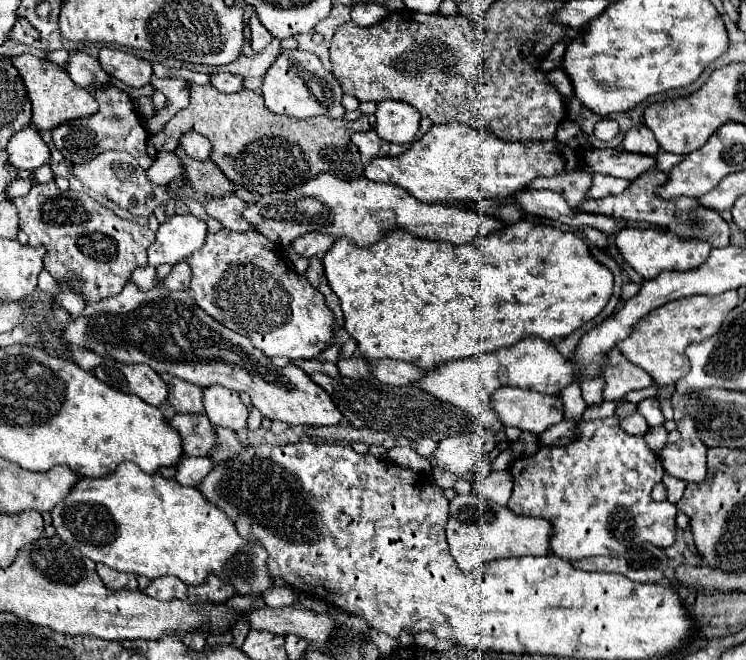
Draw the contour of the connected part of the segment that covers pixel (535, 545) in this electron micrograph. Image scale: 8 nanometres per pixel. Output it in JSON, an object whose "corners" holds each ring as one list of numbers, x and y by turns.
{"corners":[[472,493,456,495,454,499,450,499,446,539,450,545,450,553,462,571,472,571,480,563,488,563,504,557,548,555,550,531,552,531,552,525,546,519,514,515,508,507,496,505]]}

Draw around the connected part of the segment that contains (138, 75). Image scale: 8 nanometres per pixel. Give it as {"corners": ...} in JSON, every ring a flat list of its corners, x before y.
{"corners":[[104,47,100,51,100,65,106,73,114,75,118,81,126,83,128,87,144,87,150,83,152,65,146,59,138,59,132,53,120,49]]}

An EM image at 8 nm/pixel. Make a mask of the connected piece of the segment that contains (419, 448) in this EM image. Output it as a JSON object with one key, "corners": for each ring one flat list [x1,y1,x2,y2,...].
{"corners":[[428,437,416,439,416,441,414,441,414,449,416,449,416,453,418,453,418,455,428,457,428,455,436,449,436,441,432,441,432,439,428,439]]}

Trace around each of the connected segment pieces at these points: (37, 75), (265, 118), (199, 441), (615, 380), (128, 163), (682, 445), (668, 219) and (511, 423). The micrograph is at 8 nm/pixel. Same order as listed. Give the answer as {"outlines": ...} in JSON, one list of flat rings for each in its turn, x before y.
{"outlines":[[[30,53,10,57,10,61,12,61,12,65,16,65,22,81,28,89,28,97,32,101,32,125,38,127,40,131,54,129,62,121,90,117,90,113,96,113,98,105,96,105,94,97,90,97,86,89,80,89,76,83,72,83,68,73,64,73,64,69,58,67,56,63,52,63,48,59,34,57]],[[190,85,188,95,188,107,176,113,160,133,150,137,156,151,174,151,180,135,198,131,210,139,210,159,224,171,224,175,232,183,258,195,298,187,320,173,332,173,346,181,362,177,364,163,358,149,352,145,350,135,374,129,374,115,360,115,356,121,322,115,312,119,294,119,268,111,262,95,250,89,228,95,220,93,212,85]],[[176,413,170,423,180,431,184,453,188,457,206,457,216,447,214,425,204,413]],[[612,349,612,353,608,353,608,363,604,363,602,377,606,379,606,385,604,385,606,401,622,399,626,393,644,389,652,383,652,377,648,373,644,373,644,369,628,363,626,357,620,355,620,351,616,351,616,349]],[[106,151,88,161,72,163,70,171,82,185,86,185,94,193,100,193,102,197,114,201,122,209,130,211,132,215,150,217,158,205,162,205,162,203,166,205,172,199,164,187,158,187,152,181,148,181,144,175,144,169,136,163,136,159,130,153,124,153,124,151]],[[680,439,678,445,666,445,660,457,666,473,686,483,700,483,706,475,706,447,700,439]],[[650,169,648,173,642,173,636,177,636,181,630,183,630,187,616,195,616,197,602,197,600,201,586,199,578,205,580,211,586,213,602,213,602,215,614,215,628,221,644,221,654,223,660,227,666,227,670,233,680,237,700,237,708,241,712,247,728,247,730,245,730,225,720,217,720,213,702,207,698,201,692,201,690,197,678,197,678,199,662,199,656,195,656,187,666,183,666,173,658,169]],[[498,389,492,397,492,407,506,427,518,427,536,435,564,419,560,395,544,395,528,389]]]}

